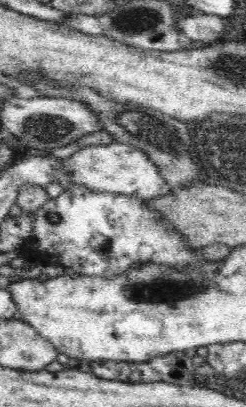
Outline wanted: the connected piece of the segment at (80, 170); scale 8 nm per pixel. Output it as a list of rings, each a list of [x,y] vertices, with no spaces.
[[[119,141],[106,145],[83,147],[74,155],[65,158],[61,165],[67,173],[67,178],[60,182],[65,188],[69,188],[68,184],[75,183],[94,192],[128,194],[130,198],[145,202],[168,196],[172,192],[157,165],[149,159],[143,149],[139,150]]]

